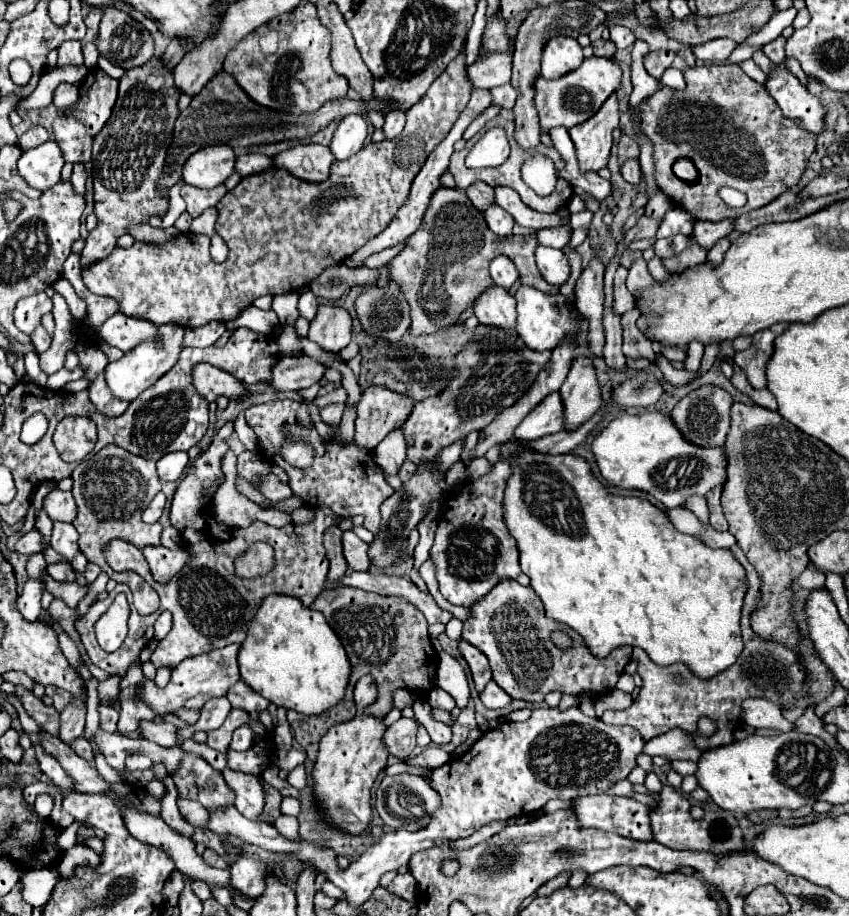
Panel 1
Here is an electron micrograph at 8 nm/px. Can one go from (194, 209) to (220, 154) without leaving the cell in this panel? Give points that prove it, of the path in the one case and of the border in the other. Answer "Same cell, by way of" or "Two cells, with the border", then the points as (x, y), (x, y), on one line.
Two cells, with the border (184, 184), (192, 185), (193, 187), (199, 187), (199, 189), (202, 190), (211, 190), (215, 187), (218, 187), (219, 185), (224, 184)

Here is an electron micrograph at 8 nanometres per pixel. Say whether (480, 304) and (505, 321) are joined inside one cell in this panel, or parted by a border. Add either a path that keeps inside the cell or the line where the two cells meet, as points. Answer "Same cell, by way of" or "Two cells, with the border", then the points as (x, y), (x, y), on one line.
Same cell, by way of (492, 314)

